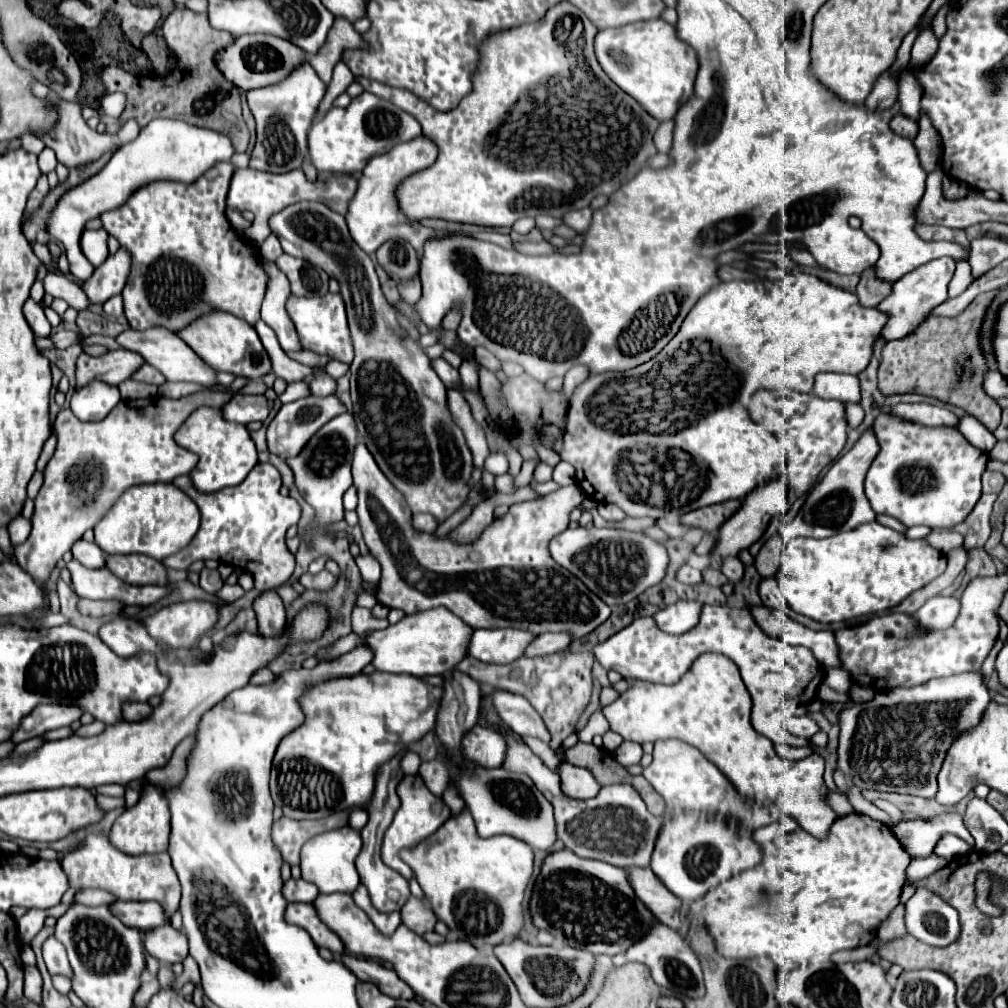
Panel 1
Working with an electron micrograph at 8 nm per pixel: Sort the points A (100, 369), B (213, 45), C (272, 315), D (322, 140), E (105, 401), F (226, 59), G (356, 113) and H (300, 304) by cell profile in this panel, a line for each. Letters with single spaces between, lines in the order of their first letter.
A
B
C
D G
E
F
H

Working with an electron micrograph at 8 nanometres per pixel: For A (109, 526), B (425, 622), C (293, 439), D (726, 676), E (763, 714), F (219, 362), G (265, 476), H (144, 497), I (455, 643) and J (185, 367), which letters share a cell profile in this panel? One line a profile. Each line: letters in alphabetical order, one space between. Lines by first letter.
A H
B I
C
D
E
F
G
J

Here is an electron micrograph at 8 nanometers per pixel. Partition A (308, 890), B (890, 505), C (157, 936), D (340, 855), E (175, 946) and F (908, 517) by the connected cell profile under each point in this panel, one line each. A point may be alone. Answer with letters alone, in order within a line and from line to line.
A
B F
C E
D

